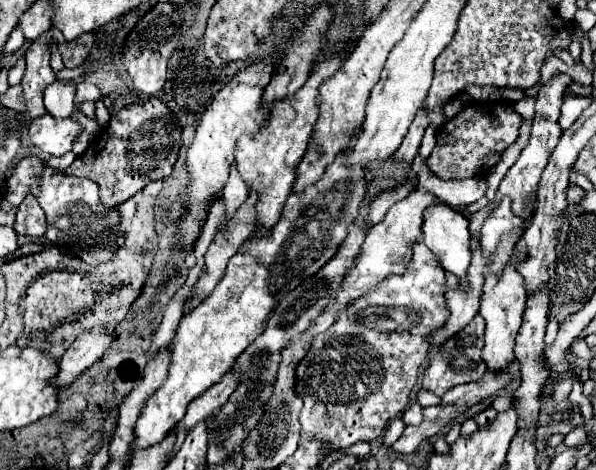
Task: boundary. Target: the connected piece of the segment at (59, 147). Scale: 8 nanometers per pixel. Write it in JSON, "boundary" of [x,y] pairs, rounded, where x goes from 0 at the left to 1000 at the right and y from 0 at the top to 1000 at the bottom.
{"boundary":[[[87,245],[60,249],[47,270],[47,291],[67,321],[81,330],[107,330],[121,317],[121,300],[138,270],[121,253],[91,253]]]}

